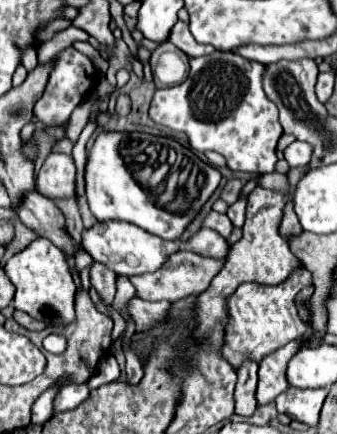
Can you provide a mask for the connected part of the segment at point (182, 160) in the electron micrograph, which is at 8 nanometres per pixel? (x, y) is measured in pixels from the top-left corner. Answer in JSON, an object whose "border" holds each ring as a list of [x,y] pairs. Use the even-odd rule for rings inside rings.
{"border":[[[101,131],[93,141],[93,147],[87,151],[85,195],[89,209],[97,217],[97,221],[129,221],[161,239],[179,239],[185,227],[195,219],[203,203],[217,189],[219,181],[221,173],[215,167],[203,163],[191,149],[179,145],[169,137],[157,137],[139,131]]]}

